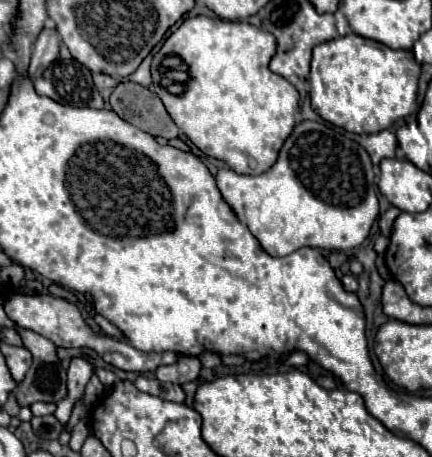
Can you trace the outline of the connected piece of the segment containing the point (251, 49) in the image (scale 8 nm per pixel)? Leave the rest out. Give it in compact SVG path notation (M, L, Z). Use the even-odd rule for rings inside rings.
M198 15L198 17L188 17L182 21L182 25L164 41L162 49L154 55L152 59L152 85L154 85L154 93L162 99L166 111L170 113L172 121L186 133L186 137L206 155L210 157L216 157L220 161L224 161L230 169L238 171L238 173L244 173L244 175L260 175L262 171L268 171L272 165L274 165L274 159L278 157L278 151L282 147L282 143L286 141L286 137L290 135L290 131L294 129L294 123L296 123L296 111L298 111L298 91L292 83L288 83L284 77L272 73L268 69L270 65L270 59L276 55L276 39L274 35L270 35L268 31L260 29L260 27L254 27L246 21L224 21L224 19L210 19L210 17L204 17L204 15Z

